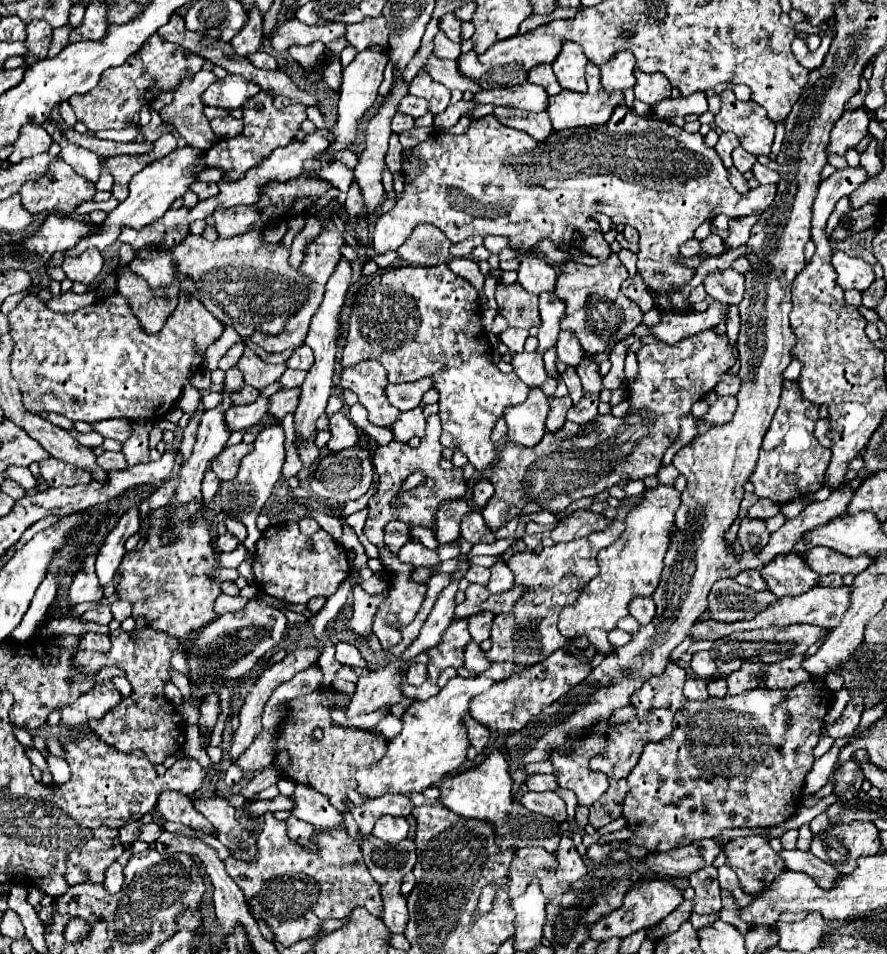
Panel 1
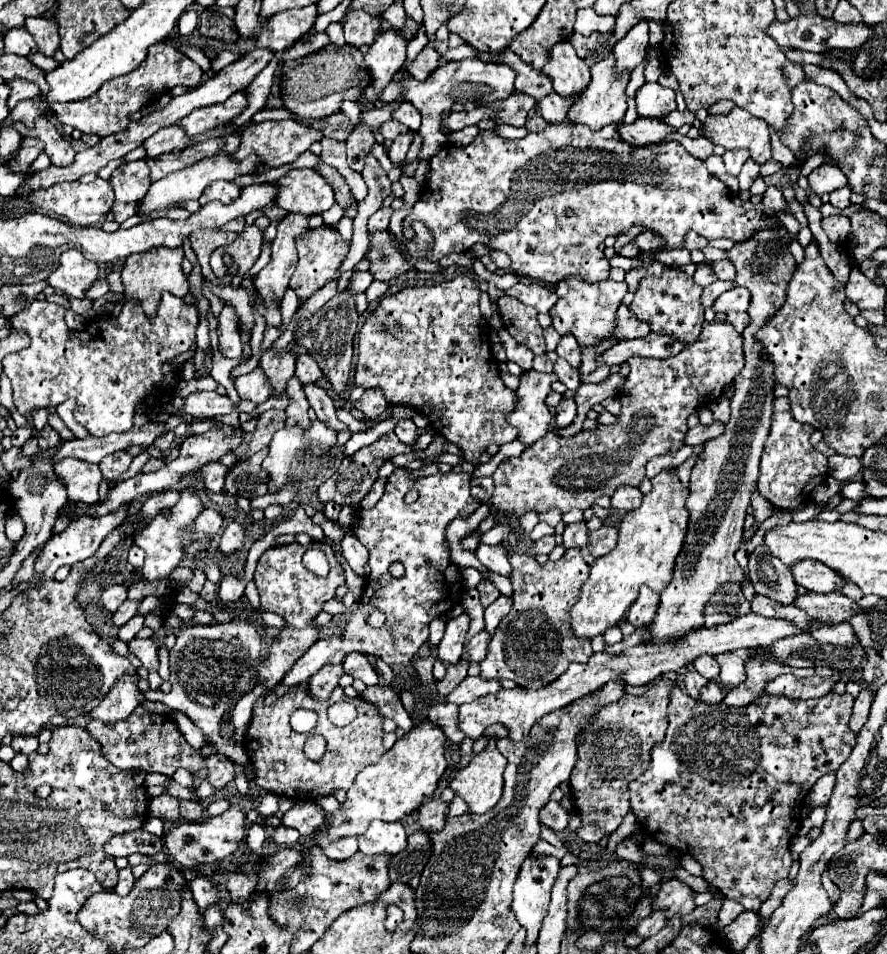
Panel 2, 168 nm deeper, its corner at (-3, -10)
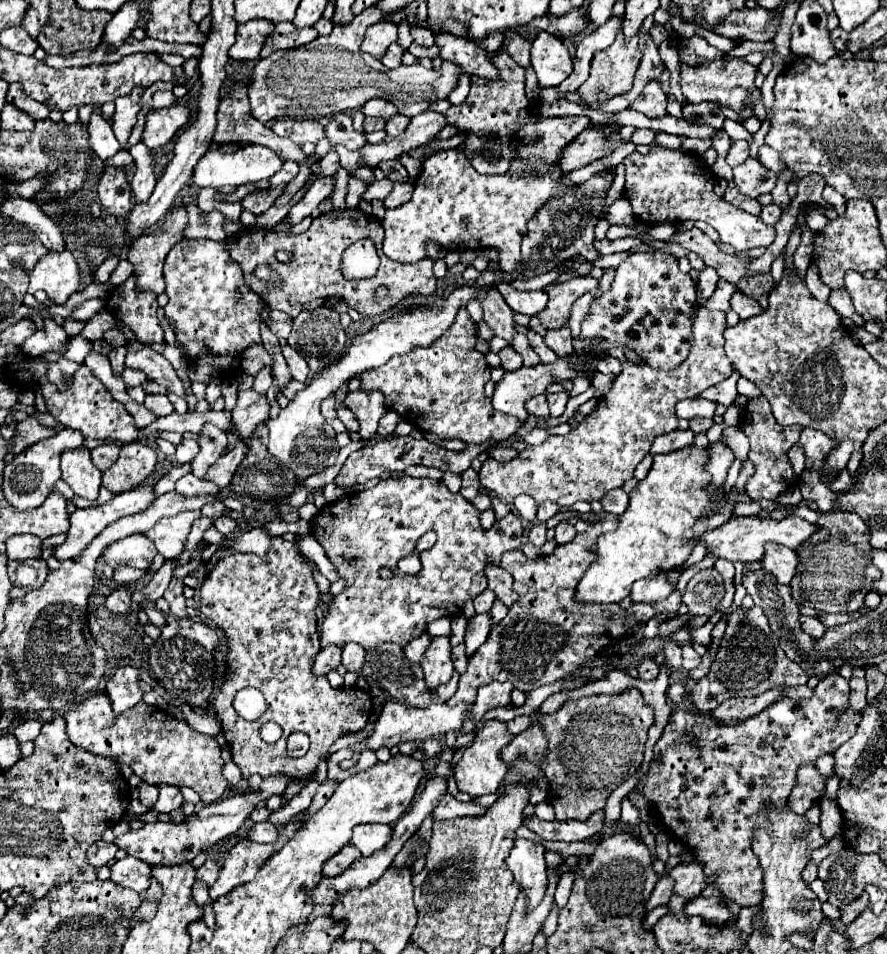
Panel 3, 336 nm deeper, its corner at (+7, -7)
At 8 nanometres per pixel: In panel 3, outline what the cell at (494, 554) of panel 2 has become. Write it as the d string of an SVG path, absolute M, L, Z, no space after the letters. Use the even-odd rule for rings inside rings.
M489 565L485 569L485 575L489 579L489 589L497 595L497 599L505 607L511 607L511 603L515 603L515 599L517 599L517 593L511 589L511 585L513 585L511 575L507 571L503 571L501 567L495 567L495 565Z

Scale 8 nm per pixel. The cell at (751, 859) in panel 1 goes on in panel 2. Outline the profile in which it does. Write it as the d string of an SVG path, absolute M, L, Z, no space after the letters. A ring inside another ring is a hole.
M675 688L669 702L665 742L653 746L649 768L629 784L631 810L637 816L639 830L671 850L691 854L703 866L703 878L715 888L721 886L725 898L757 912L773 886L789 876L789 840L799 832L805 796L817 778L835 772L853 750L855 734L849 730L851 708L851 694L839 696L831 692L805 702L773 696L769 702L761 702L761 706L733 706L733 712L719 712L719 704L709 706Z

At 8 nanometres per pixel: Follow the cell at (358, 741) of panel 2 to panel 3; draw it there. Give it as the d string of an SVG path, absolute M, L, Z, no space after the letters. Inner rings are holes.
M281 537L271 539L271 547L265 553L265 557L253 555L253 553L237 553L223 557L217 567L211 571L211 575L203 581L199 589L201 605L199 611L207 615L219 629L223 629L227 637L227 671L223 677L221 689L213 695L211 709L215 711L223 735L231 747L233 763L241 769L241 775L247 779L253 773L259 773L261 777L269 777L275 773L289 775L291 779L309 779L313 777L317 763L321 757L327 753L327 749L341 737L345 731L353 729L363 729L367 725L367 719L371 715L371 695L369 691L361 691L359 687L337 687L333 689L327 681L327 677L315 677L311 667L313 667L313 657L319 653L319 635L317 635L317 617L313 613L315 605L319 603L319 589L317 583L311 575L309 563L303 555L299 555L297 545L291 541L285 541ZM243 687L255 687L265 695L267 701L267 711L265 717L257 721L245 721L241 719L235 709L233 709L233 697L239 689ZM267 721L275 721L281 725L283 735L277 743L269 745L261 741L259 737L259 727ZM295 731L303 731L311 737L311 747L307 755L293 759L287 755L285 743L287 737Z

